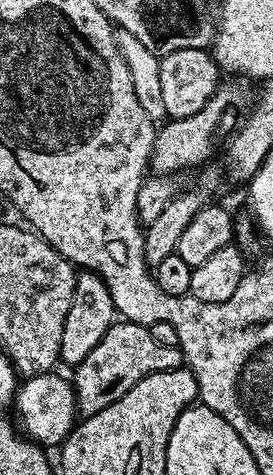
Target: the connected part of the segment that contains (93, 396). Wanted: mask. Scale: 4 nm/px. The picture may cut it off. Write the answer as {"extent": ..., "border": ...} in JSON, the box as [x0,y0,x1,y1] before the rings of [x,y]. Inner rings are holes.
{"extent":[72,320,183,417],"border":[[[130,320],[115,322],[100,338],[100,343],[84,358],[84,362],[73,365],[72,383],[74,385],[74,400],[78,403],[78,411],[83,417],[104,410],[116,398],[124,398],[136,382],[148,378],[148,374],[160,374],[168,370],[183,367],[182,349],[177,344],[164,346],[152,338],[149,327],[144,324],[133,324]]]}

